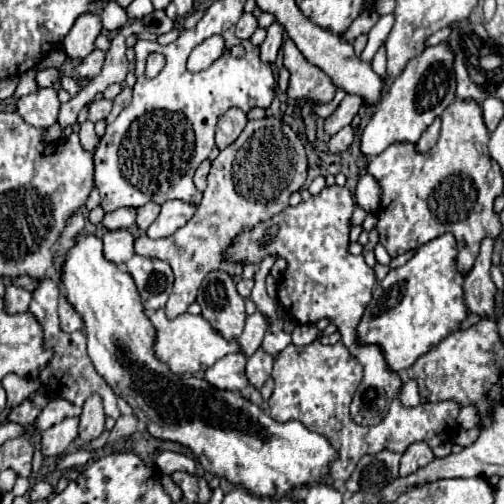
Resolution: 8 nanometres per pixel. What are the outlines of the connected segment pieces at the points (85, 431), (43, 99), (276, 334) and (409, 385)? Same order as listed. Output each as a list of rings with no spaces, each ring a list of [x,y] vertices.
[[[90,395],[82,407],[82,415],[80,415],[80,431],[78,437],[84,443],[90,443],[92,439],[100,437],[100,433],[104,431],[104,409],[102,409],[102,399],[100,395]]]
[[[52,87],[38,89],[16,101],[16,113],[34,127],[50,127],[58,119],[58,109],[60,101]]]
[[[278,329],[278,331],[266,331],[266,335],[264,335],[264,341],[262,341],[262,347],[266,347],[266,351],[270,353],[270,355],[278,355],[282,349],[286,349],[290,345],[290,333],[286,333],[286,331],[282,331],[282,329]]]
[[[406,381],[402,391],[400,391],[400,401],[404,407],[416,407],[420,403],[420,395],[418,395],[418,385],[414,381]]]

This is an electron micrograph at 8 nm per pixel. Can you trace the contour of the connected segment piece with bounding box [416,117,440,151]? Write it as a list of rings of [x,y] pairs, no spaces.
[[[436,117],[434,123],[422,133],[420,141],[416,143],[416,149],[418,149],[418,151],[428,151],[430,147],[434,147],[436,141],[438,141],[438,133],[440,133],[440,119]]]

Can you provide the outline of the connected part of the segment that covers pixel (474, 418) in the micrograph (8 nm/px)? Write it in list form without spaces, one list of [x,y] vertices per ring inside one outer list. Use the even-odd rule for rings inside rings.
[[[462,407],[456,417],[456,423],[462,429],[472,429],[478,423],[478,411],[474,411],[474,407]]]

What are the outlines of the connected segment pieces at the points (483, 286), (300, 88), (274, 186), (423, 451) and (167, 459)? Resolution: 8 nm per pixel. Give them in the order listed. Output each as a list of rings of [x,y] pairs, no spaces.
[[[484,237],[480,243],[480,253],[476,257],[474,267],[468,271],[464,281],[464,295],[466,305],[472,313],[478,313],[482,317],[494,317],[494,295],[496,285],[490,279],[490,257],[492,257],[492,245],[494,239]]]
[[[292,39],[284,43],[284,67],[290,71],[288,97],[298,101],[302,97],[310,97],[314,103],[328,103],[334,99],[336,87],[330,83],[330,77],[312,65],[294,45]]]
[[[264,117],[260,121],[248,121],[240,137],[228,145],[212,161],[208,173],[208,187],[194,217],[176,233],[164,239],[150,239],[142,235],[136,239],[134,249],[138,255],[164,259],[174,271],[174,289],[166,303],[166,317],[174,319],[194,303],[202,279],[214,271],[228,271],[240,275],[244,263],[228,261],[224,251],[236,235],[254,229],[258,223],[272,219],[288,207],[288,199],[294,191],[300,191],[306,181],[306,151],[298,135],[278,117]]]
[[[412,443],[400,459],[400,477],[406,477],[414,471],[418,471],[420,467],[426,467],[430,461],[434,459],[432,449],[426,443]]]
[[[162,451],[156,457],[156,465],[166,475],[172,475],[174,471],[190,471],[190,473],[194,473],[194,469],[196,469],[194,459],[182,455],[182,453],[174,453],[174,451]]]

